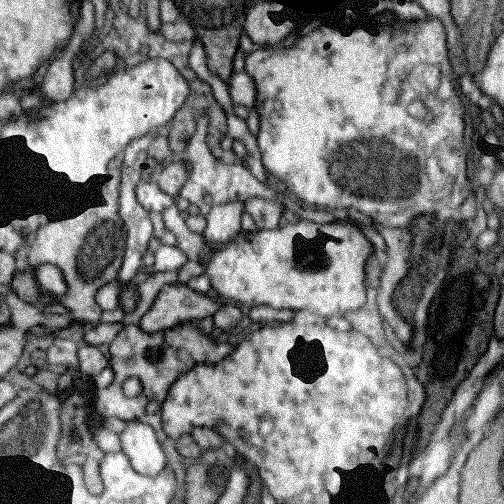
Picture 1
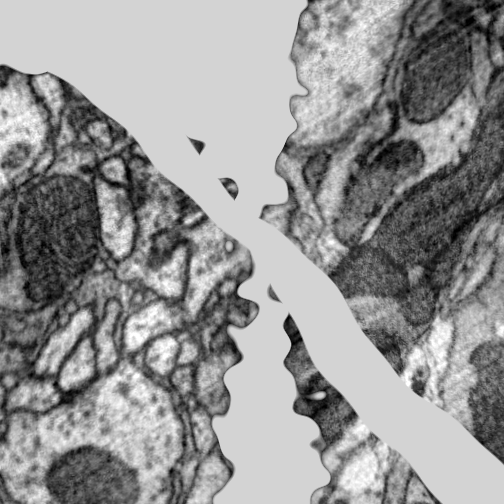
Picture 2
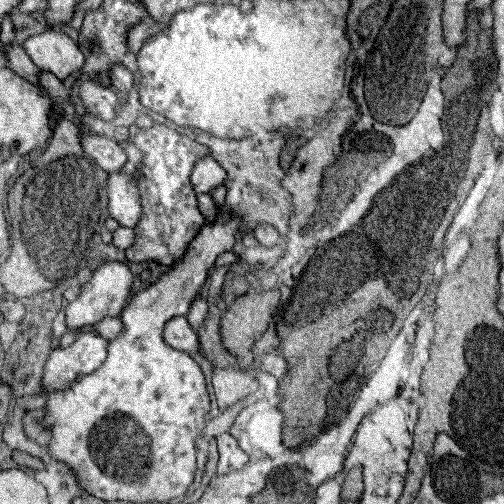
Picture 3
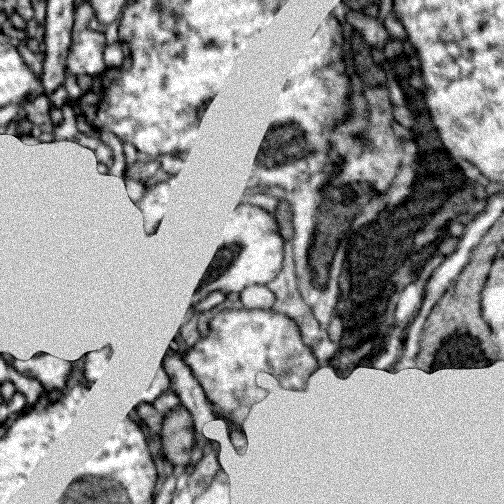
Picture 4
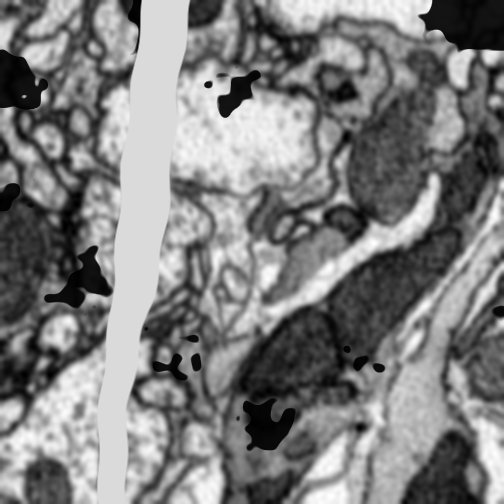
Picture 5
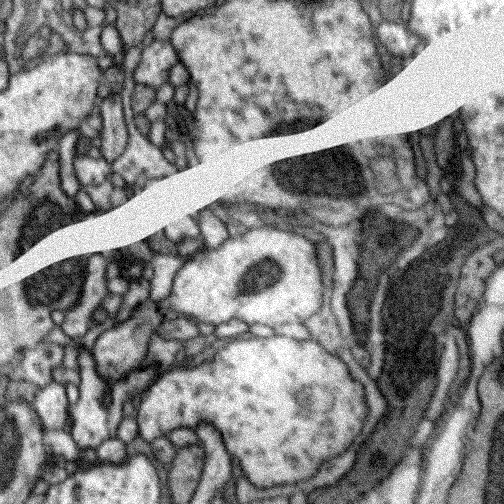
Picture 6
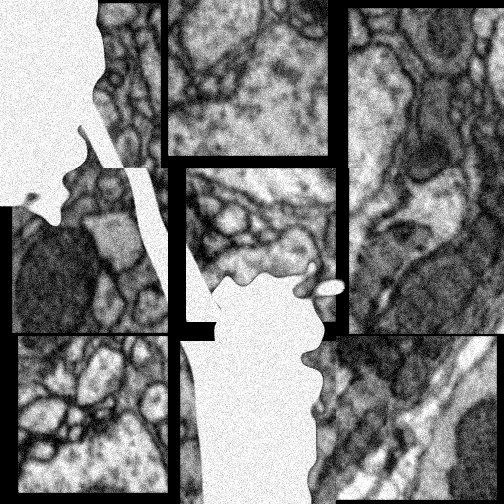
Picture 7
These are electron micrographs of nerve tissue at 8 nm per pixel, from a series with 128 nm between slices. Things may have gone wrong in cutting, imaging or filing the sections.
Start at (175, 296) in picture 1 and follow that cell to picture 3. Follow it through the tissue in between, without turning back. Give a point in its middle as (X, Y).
(90, 351)

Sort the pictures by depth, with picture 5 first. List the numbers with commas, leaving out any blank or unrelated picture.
5, 3, 2, 7, 4, 6, 1

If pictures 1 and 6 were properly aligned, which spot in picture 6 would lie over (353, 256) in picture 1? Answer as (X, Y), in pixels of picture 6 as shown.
(310, 256)

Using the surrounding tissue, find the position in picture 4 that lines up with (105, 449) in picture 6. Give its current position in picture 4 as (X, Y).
(48, 399)

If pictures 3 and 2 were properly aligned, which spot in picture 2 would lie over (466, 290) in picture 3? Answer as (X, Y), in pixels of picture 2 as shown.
(473, 315)

